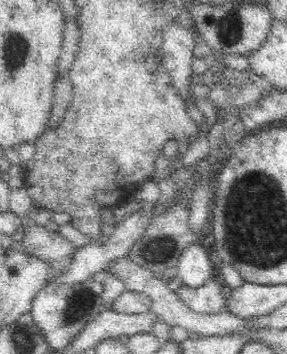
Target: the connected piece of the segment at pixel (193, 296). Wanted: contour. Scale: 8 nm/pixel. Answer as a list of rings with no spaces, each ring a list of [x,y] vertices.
[[[210,278],[206,285],[192,289],[182,284],[178,288],[178,297],[190,310],[206,315],[218,315],[227,311],[227,287]]]

